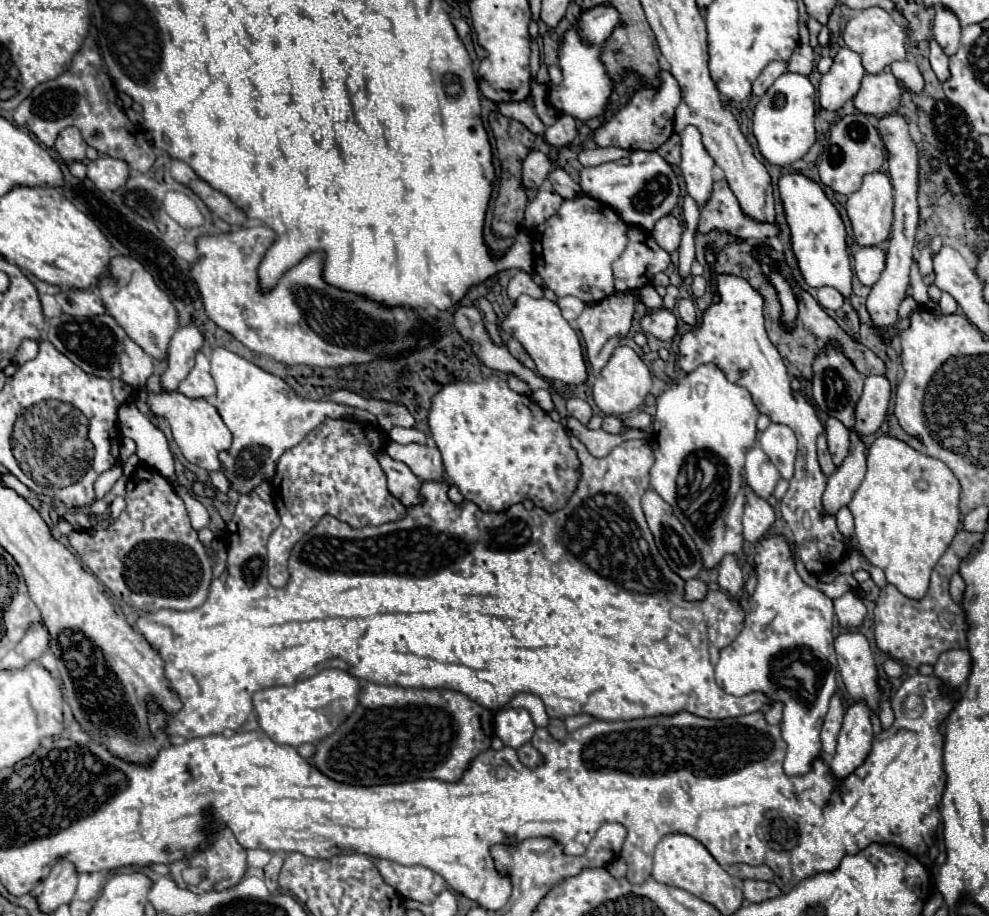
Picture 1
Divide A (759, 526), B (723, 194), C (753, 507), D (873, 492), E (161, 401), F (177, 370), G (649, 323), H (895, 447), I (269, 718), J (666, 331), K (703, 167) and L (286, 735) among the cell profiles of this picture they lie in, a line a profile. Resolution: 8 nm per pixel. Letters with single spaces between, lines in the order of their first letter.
A C
B
D H
E
F
G J
I L
K

